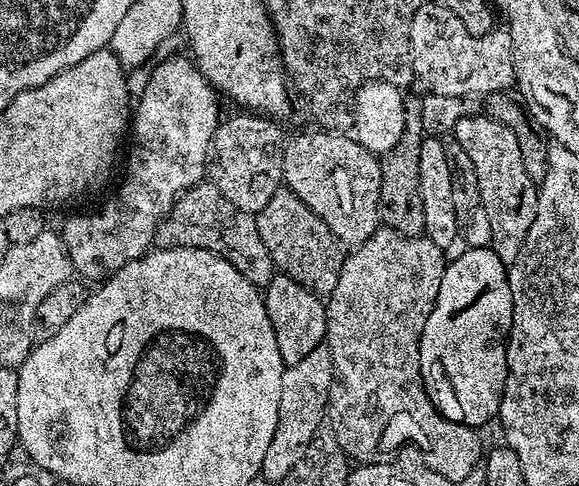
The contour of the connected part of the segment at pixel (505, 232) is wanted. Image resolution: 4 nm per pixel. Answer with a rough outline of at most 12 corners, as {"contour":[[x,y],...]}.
{"contour":[[486,114],[454,138],[474,162],[490,247],[506,266],[534,226],[537,184],[514,130]]}

